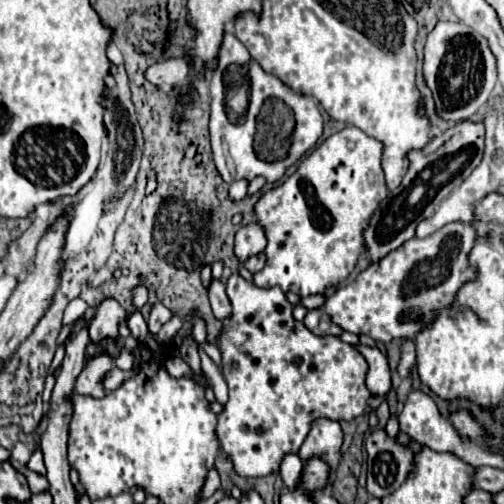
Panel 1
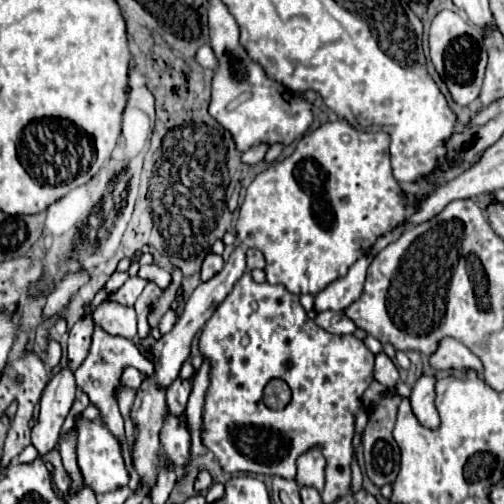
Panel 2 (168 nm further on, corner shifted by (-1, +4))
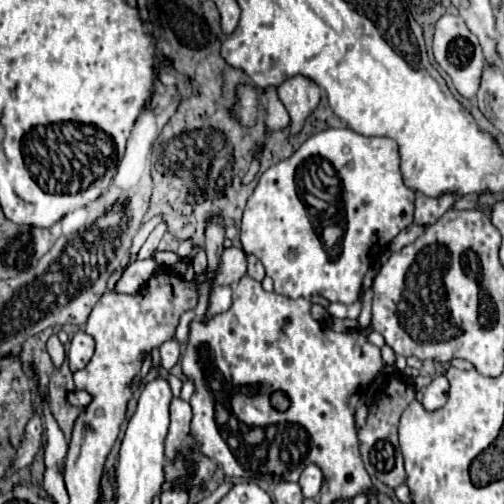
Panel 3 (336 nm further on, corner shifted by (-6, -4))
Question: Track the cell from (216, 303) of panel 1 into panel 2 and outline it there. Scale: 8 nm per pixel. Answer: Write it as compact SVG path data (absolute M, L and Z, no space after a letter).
M209 254L209 256L205 258L203 268L201 268L201 280L203 280L203 282L211 280L215 274L221 272L221 268L223 268L223 258L221 258L221 256L215 256L215 254Z

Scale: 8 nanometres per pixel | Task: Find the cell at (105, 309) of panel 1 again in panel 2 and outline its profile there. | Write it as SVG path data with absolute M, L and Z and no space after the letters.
M95 326L93 338L91 338L89 354L87 354L87 358L83 360L83 364L75 370L75 380L77 380L77 388L89 396L89 400L91 400L93 406L99 408L101 420L105 422L105 426L107 426L115 436L121 436L123 459L127 466L127 471L131 474L131 480L129 480L131 484L129 484L129 488L131 488L131 490L137 490L137 488L141 486L141 480L139 480L139 474L137 474L135 468L133 468L125 432L123 432L123 418L121 418L119 406L117 406L119 380L121 380L121 374L123 374L123 370L125 370L127 366L139 368L145 376L151 376L151 374L155 372L153 362L147 360L147 358L137 350L137 346L135 346L131 340L127 340L127 338L123 338L123 336L111 336L111 334L107 334L101 326Z

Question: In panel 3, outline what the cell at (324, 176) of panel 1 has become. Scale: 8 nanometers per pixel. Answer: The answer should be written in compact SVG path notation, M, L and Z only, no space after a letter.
M330 128L330 130L322 130L318 134L314 134L312 138L308 138L290 158L280 160L278 164L270 166L258 180L258 186L254 188L252 196L248 198L246 210L244 210L244 218L242 218L242 228L240 228L240 238L242 238L242 248L246 254L254 254L266 268L266 274L272 278L274 282L274 292L290 296L290 298L298 298L298 296L324 296L330 302L342 302L342 304L352 304L362 296L362 278L370 268L370 254L374 252L374 248L386 248L388 242L398 236L400 230L404 230L406 226L412 224L414 220L414 190L410 190L408 186L404 186L402 182L402 174L400 174L400 156L398 156L398 144L392 138L386 136L362 136L350 128Z

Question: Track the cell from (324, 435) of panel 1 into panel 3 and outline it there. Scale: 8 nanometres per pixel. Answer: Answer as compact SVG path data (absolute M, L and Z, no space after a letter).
M316 464L306 466L298 484L302 488L304 498L316 498L320 494L320 488L322 488L322 472L320 472L320 468Z

